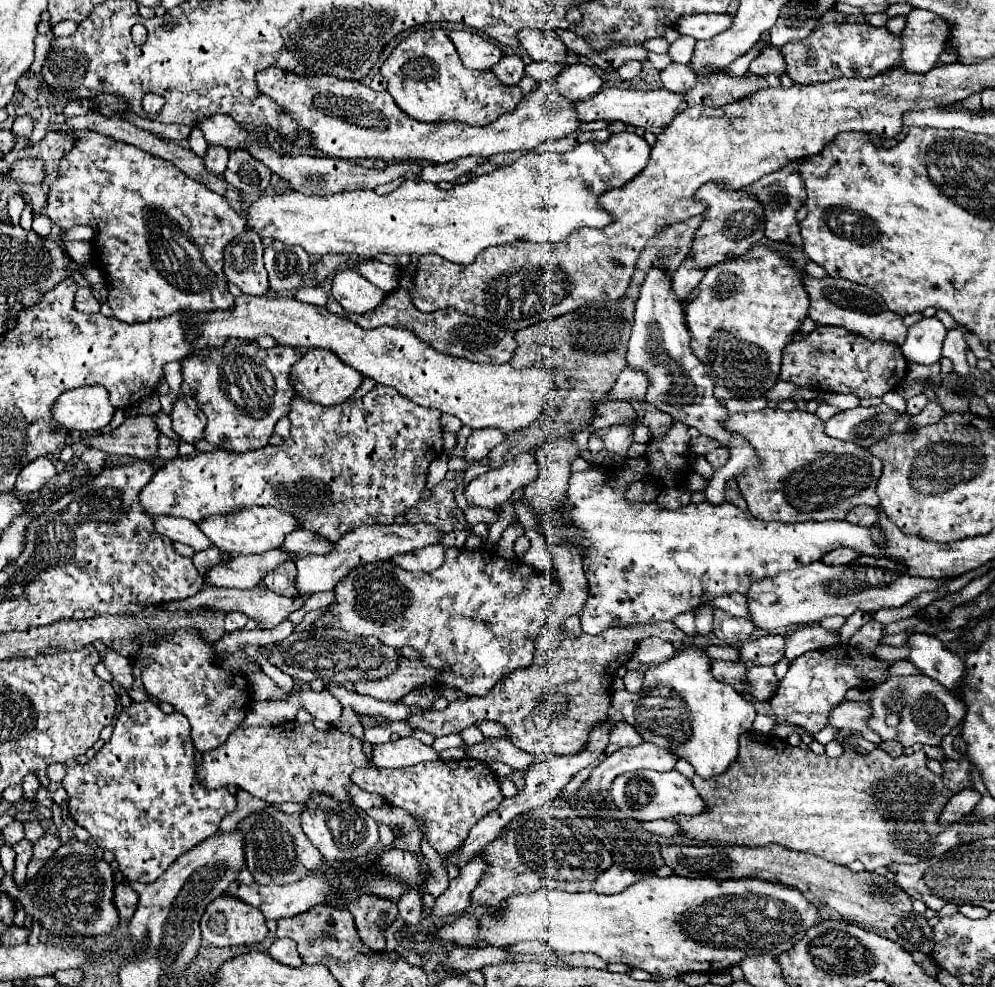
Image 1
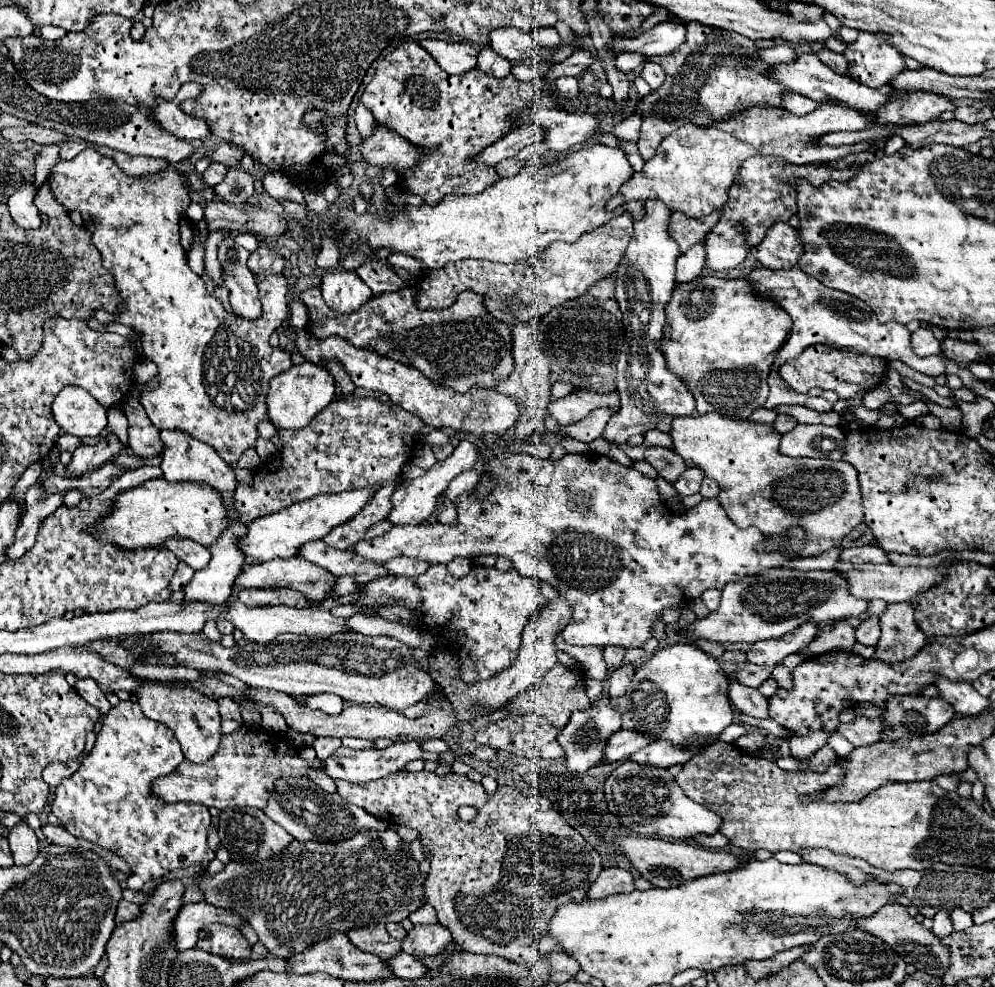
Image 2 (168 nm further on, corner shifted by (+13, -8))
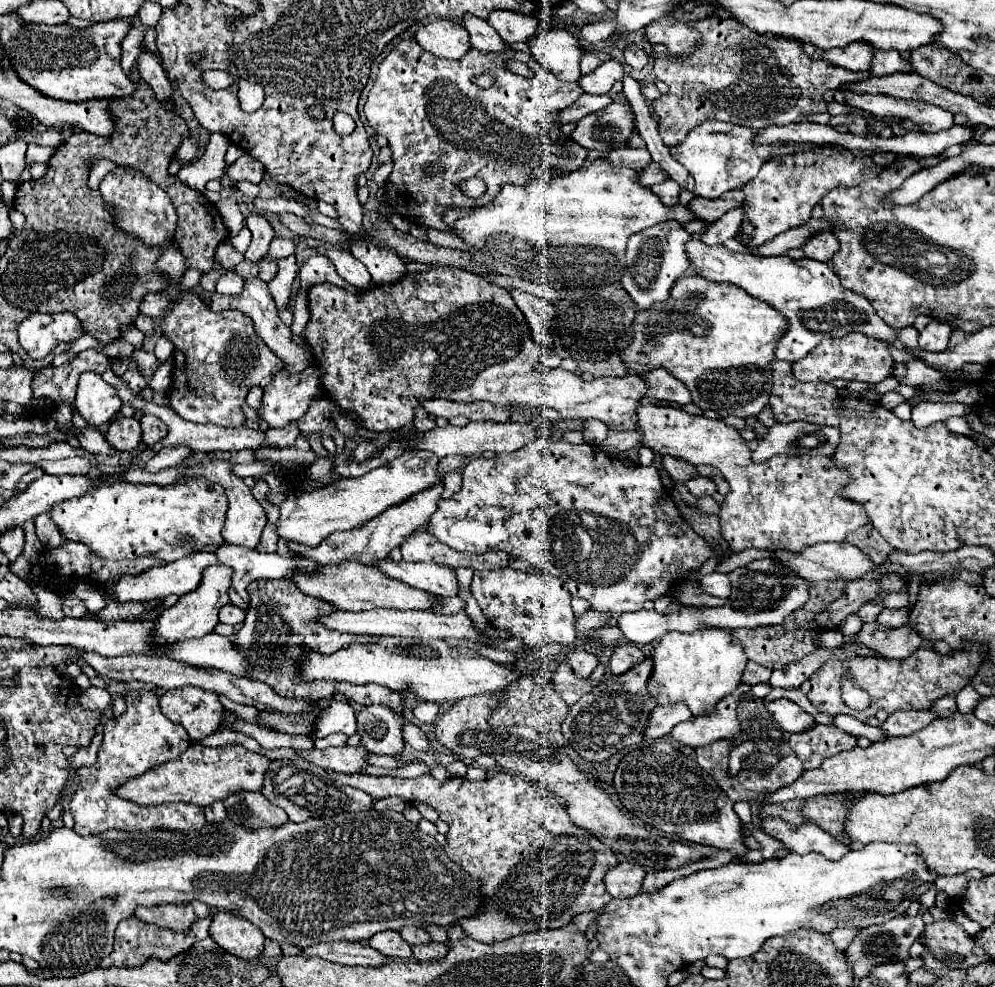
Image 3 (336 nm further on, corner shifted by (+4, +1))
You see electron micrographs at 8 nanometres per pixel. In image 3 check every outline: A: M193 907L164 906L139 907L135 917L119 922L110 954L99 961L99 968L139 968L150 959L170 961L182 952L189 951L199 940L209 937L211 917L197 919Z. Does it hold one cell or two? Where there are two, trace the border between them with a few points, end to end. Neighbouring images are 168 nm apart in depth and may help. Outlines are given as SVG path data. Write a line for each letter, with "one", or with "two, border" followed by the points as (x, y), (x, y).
A: two, border (135, 918), (155, 923), (173, 931), (185, 931), (197, 919)

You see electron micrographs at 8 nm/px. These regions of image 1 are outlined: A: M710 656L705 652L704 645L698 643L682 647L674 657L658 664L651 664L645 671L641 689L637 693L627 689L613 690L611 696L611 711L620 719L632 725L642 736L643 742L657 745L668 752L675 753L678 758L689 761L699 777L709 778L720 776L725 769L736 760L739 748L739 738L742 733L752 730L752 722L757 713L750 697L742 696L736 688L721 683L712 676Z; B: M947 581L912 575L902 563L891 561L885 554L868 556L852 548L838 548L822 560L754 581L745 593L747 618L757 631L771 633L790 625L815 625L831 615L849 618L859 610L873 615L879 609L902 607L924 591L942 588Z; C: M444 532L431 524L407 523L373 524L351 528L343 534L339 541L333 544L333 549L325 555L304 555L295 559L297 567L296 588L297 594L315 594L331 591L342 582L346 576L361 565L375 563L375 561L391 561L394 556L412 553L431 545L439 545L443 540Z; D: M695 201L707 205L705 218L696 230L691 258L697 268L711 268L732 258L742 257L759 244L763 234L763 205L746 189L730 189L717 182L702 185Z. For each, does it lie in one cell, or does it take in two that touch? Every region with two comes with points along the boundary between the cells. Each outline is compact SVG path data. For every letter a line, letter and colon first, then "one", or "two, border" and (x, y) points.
A: one
B: two, border (863, 555), (852, 561), (835, 565), (827, 564), (820, 560)
C: one
D: one

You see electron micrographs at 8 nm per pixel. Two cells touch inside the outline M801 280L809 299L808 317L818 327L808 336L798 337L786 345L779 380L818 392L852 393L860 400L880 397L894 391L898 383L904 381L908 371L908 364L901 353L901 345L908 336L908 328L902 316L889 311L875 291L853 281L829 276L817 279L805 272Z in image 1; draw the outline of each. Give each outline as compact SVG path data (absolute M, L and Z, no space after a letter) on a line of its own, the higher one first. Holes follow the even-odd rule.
M805 272L801 280L809 299L808 317L819 327L843 327L847 333L867 341L888 341L894 345L903 345L908 336L908 328L902 316L889 311L882 299L869 287L829 276L817 279Z
M817 327L806 337L798 337L783 350L779 380L818 392L852 393L860 400L894 391L907 375L908 364L901 346L888 341L867 341L847 333L843 327Z

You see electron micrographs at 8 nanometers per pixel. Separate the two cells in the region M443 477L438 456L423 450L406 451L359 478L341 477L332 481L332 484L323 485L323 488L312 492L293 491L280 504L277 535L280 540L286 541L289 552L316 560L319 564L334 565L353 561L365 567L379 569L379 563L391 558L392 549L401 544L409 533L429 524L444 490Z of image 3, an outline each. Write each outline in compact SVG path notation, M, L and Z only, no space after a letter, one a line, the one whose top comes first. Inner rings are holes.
M423 450L406 451L359 478L341 477L312 492L293 491L280 504L277 535L286 543L294 541L314 548L334 532L361 528L370 520L376 519L376 516L383 515L388 508L407 503L412 496L441 485L443 477L438 456Z
M444 485L429 488L428 491L420 492L419 495L412 496L407 503L398 504L396 507L388 508L383 515L376 516L363 527L348 531L334 532L328 538L321 541L314 548L310 548L299 542L287 542L289 552L293 552L298 556L308 557L309 560L316 560L319 564L334 565L353 561L363 564L365 567L374 567L379 569L379 563L390 557L390 552L396 548L409 533L415 532L420 527L429 524L432 513L437 510L438 501L441 499Z

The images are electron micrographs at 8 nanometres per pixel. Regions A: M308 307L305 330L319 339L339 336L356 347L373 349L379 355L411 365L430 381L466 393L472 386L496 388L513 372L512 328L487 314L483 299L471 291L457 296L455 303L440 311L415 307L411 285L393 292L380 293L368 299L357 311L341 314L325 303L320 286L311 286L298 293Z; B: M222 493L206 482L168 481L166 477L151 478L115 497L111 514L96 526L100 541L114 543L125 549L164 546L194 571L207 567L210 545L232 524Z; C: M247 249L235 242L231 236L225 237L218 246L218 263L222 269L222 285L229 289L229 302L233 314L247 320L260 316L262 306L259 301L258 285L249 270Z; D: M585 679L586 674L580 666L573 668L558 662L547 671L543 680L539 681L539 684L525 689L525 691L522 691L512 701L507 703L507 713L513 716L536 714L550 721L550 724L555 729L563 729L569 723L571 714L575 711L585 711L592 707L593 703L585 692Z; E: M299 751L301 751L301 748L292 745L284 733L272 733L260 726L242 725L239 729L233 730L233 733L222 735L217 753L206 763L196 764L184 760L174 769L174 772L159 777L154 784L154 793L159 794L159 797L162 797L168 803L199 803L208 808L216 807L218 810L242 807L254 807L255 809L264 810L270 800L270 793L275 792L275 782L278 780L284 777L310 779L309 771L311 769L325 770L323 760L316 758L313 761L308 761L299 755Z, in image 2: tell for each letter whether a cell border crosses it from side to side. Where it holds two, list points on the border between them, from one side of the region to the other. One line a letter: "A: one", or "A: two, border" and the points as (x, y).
A: one
B: two, border (164, 545), (163, 542), (169, 536), (182, 536), (189, 537), (207, 547)
C: one
D: one
E: one

